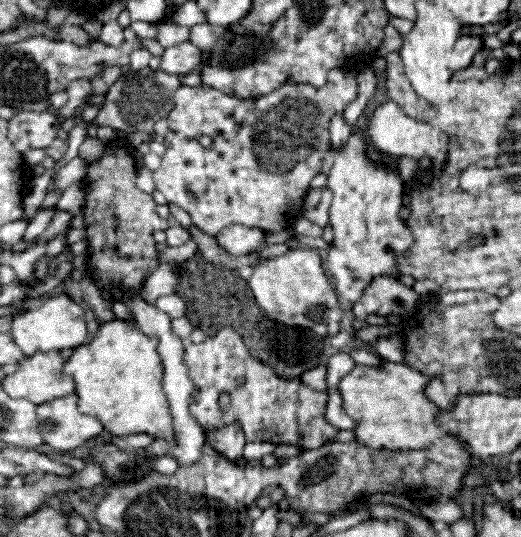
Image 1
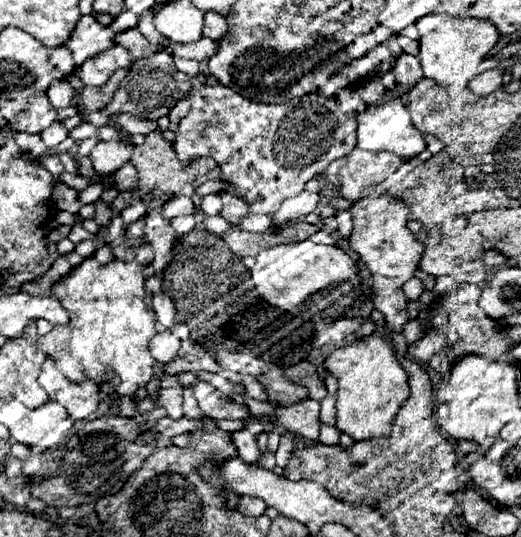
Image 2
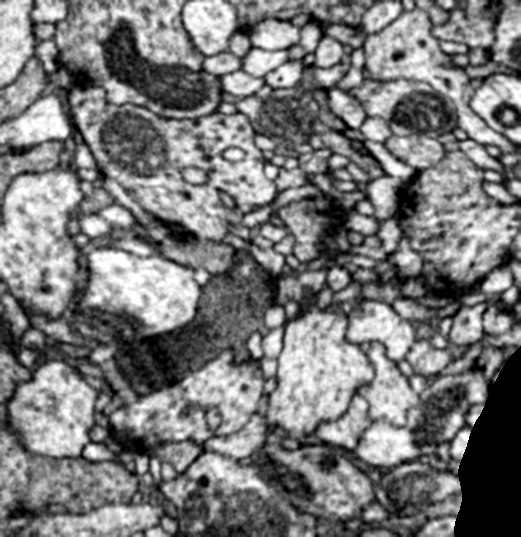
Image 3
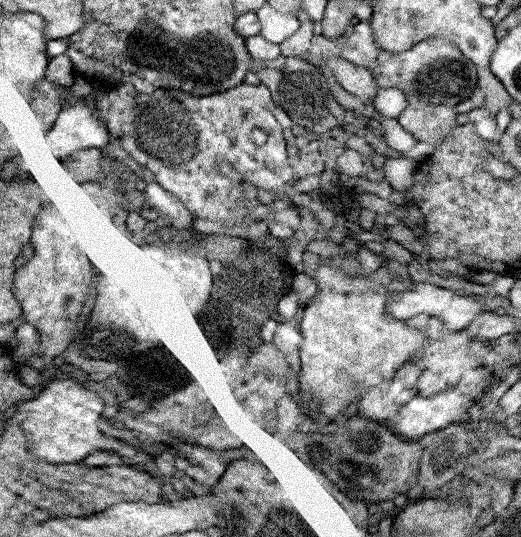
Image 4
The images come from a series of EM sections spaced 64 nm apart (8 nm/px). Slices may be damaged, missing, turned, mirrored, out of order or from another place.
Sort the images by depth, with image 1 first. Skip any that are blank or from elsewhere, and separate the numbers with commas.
1, 3, 4, 2

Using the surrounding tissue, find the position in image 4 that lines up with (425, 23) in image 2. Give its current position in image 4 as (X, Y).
(40, 22)

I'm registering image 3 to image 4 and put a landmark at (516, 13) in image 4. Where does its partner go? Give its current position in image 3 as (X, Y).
(488, 62)

